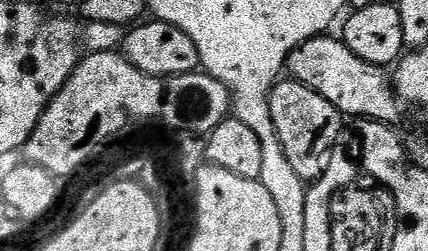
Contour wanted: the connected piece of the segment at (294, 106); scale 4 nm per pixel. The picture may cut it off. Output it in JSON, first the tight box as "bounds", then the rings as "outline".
{"bounds":[269,78,344,182],"outline":[[[293,78],[277,81],[269,102],[271,119],[275,122],[275,130],[279,134],[287,160],[305,182],[315,181],[323,174],[325,158],[331,153],[332,146],[343,130],[344,116],[324,96],[319,96],[309,86]]]}

